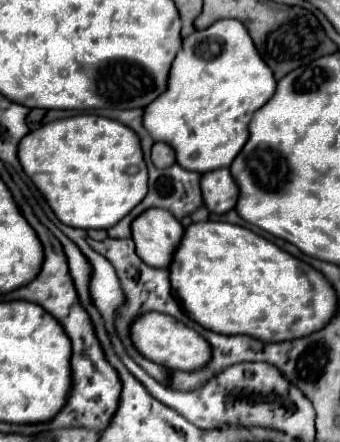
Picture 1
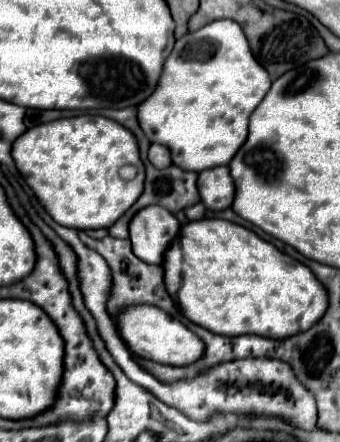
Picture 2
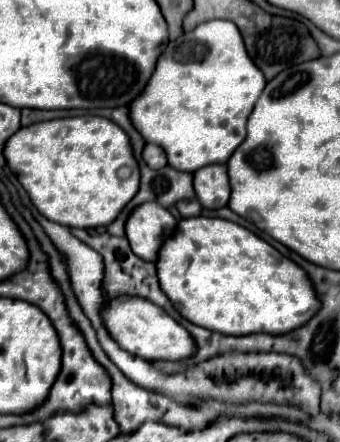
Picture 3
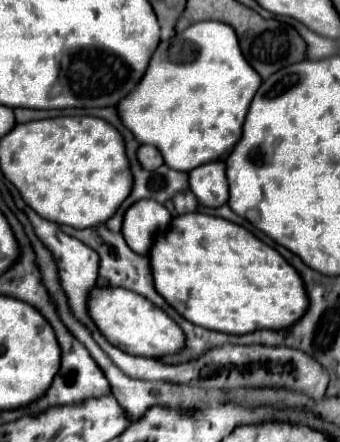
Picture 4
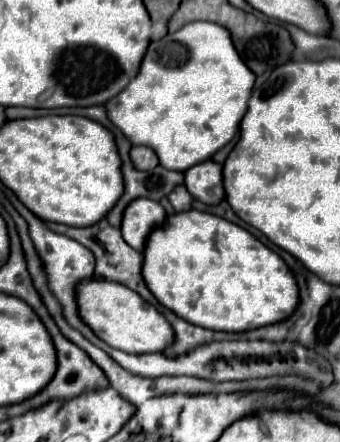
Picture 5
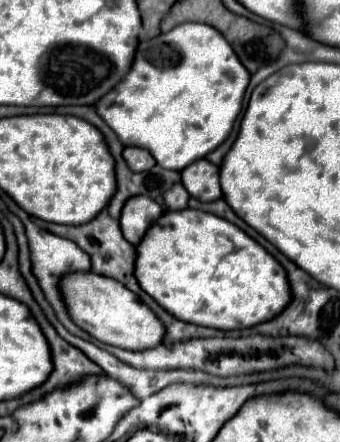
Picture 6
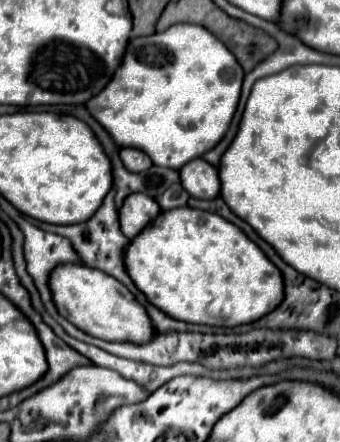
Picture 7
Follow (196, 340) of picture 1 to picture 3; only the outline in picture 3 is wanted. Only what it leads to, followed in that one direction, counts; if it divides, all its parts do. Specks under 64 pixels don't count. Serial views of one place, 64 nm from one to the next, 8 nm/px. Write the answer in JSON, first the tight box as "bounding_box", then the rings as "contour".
{"bounding_box":[102,300,196,362],"contour":[[[114,300],[102,308],[102,316],[112,338],[128,352],[154,362],[154,360],[184,360],[196,352],[196,344],[188,330],[168,316],[160,306],[148,300]]]}

